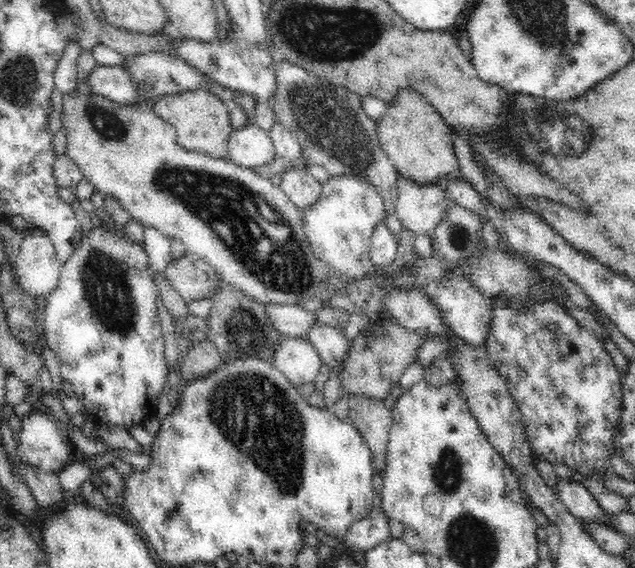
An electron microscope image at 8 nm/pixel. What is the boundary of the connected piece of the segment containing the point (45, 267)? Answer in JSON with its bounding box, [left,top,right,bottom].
[16,228,62,299]

